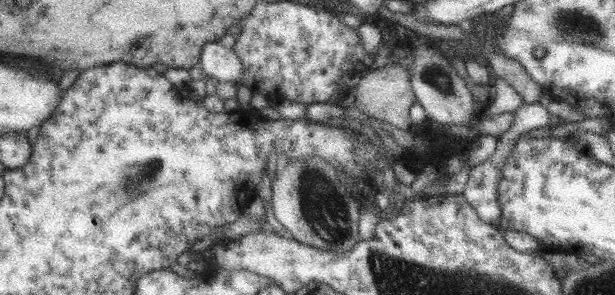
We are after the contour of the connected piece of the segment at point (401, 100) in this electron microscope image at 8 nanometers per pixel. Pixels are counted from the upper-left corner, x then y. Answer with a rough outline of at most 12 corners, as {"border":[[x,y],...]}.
{"border":[[404,65],[363,75],[356,108],[401,130],[416,97]]}

